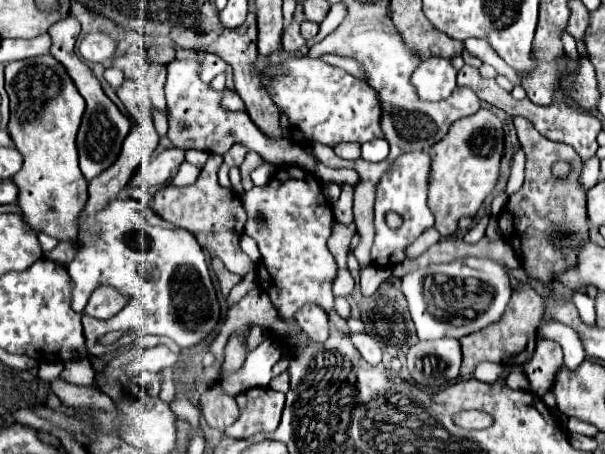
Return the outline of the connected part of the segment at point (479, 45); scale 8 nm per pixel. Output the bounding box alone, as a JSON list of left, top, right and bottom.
[463,39,522,86]

